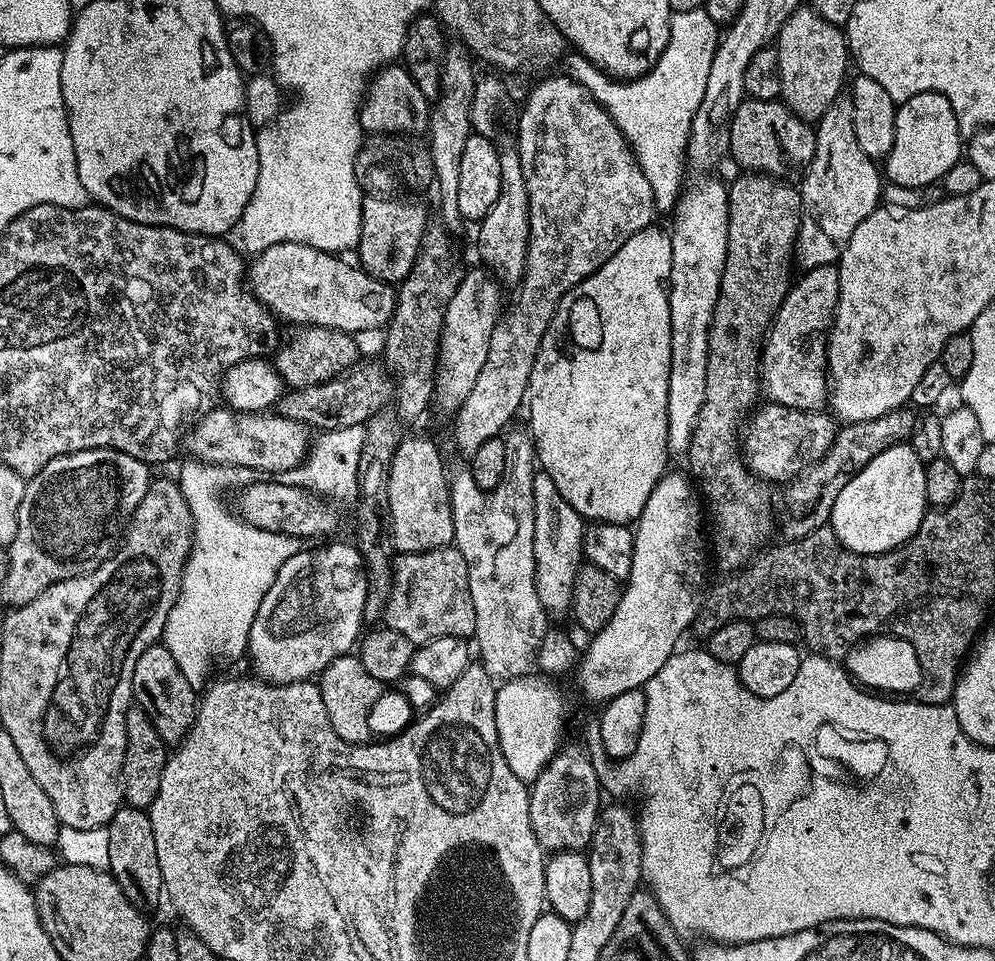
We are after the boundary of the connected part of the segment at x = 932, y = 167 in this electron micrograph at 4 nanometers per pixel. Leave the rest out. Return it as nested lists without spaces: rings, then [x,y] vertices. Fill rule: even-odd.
[[[937,92],[914,94],[914,98],[896,109],[894,146],[887,160],[883,161],[883,175],[891,183],[902,187],[926,188],[935,185],[943,181],[945,174],[962,160],[960,139],[962,133],[954,106],[950,106],[945,96]]]

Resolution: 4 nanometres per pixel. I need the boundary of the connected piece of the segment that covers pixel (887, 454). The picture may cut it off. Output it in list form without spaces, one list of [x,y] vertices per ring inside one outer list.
[[[908,442],[890,446],[870,458],[859,474],[842,486],[842,494],[838,494],[832,507],[830,526],[838,542],[859,556],[876,556],[905,544],[918,530],[929,507],[925,467],[925,461],[914,454]]]

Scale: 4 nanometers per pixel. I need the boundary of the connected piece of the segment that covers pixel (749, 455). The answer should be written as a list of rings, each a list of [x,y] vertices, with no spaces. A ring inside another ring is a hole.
[[[771,402],[765,405],[765,408],[757,407],[747,417],[738,447],[744,465],[752,475],[759,476],[765,482],[773,482],[772,480],[787,482],[824,457],[826,450],[830,450],[834,442],[838,424],[824,410],[807,412]]]

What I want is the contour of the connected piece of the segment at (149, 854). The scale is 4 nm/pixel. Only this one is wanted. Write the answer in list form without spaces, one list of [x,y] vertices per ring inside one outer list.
[[[121,806],[114,814],[114,818],[106,825],[110,834],[110,866],[107,871],[122,886],[122,894],[130,898],[130,902],[141,912],[151,913],[151,908],[160,904],[160,896],[165,895],[164,883],[162,882],[162,870],[158,867],[158,850],[154,847],[154,826],[150,826],[150,818],[143,808],[129,808]]]

